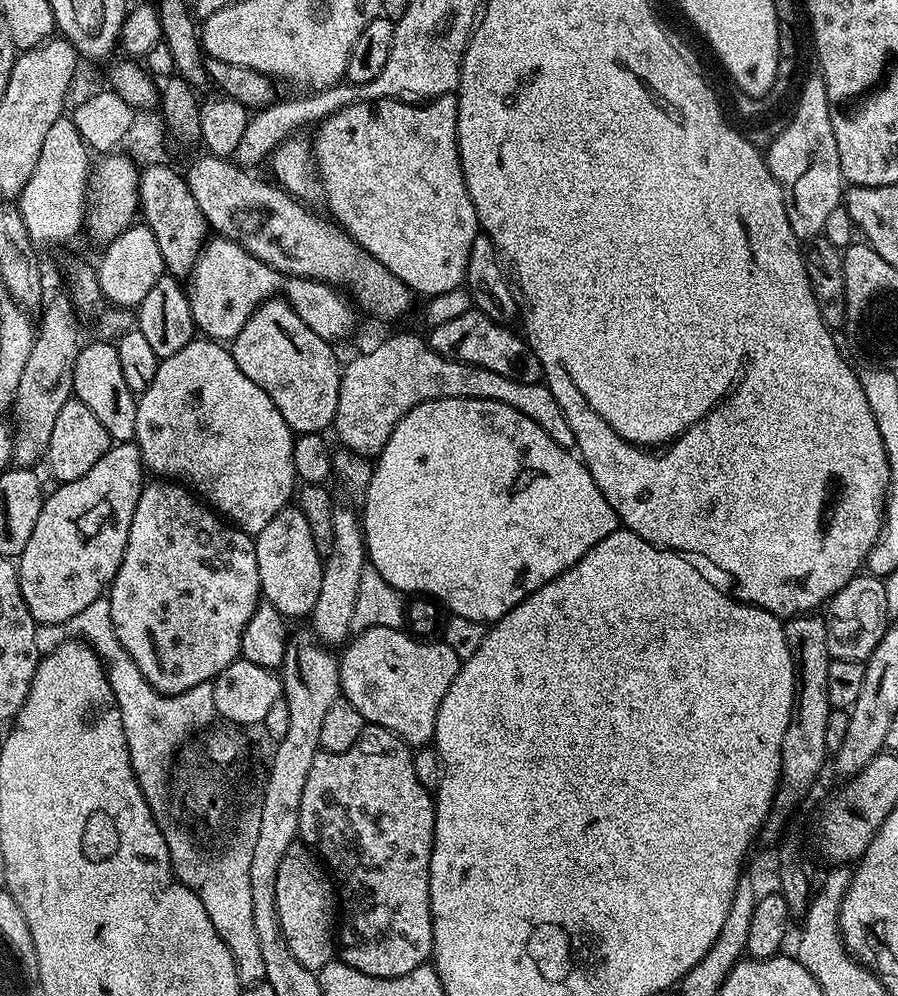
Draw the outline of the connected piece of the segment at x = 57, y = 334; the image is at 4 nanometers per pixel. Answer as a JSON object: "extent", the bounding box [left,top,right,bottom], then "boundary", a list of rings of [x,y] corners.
{"extent":[11,295,82,468],"boundary":[[[71,295],[56,296],[43,305],[39,313],[36,341],[30,350],[30,359],[22,370],[22,378],[18,381],[15,400],[11,403],[11,411],[16,411],[20,419],[20,429],[15,429],[12,437],[12,458],[19,467],[32,468],[48,455],[50,433],[54,430],[54,421],[62,406],[73,399],[74,362],[82,347],[80,332],[76,329],[78,312],[74,307]]]}

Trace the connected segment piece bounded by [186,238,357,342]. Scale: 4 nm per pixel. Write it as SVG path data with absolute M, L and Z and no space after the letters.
M212 238L205 243L198 262L192 267L186 291L197 329L207 339L217 342L230 342L238 330L246 326L250 314L254 314L259 304L279 296L287 300L298 318L302 318L302 322L306 322L318 338L337 342L356 328L357 309L339 287L326 284L323 280L287 276L254 258L254 254L247 252L241 244L223 238Z

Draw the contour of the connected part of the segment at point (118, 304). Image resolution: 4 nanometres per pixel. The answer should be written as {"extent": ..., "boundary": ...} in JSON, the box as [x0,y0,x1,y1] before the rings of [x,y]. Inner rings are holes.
{"extent":[95,222,166,309],"boundary":[[[133,222],[118,238],[103,245],[100,264],[95,265],[101,297],[117,309],[135,309],[150,294],[154,282],[166,274],[162,250],[158,250],[158,238],[143,222]]]}

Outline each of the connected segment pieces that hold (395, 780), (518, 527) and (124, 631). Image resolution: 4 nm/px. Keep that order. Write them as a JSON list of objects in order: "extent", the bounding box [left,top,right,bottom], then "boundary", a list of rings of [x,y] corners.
[{"extent":[299,723,436,978],"boundary":[[[365,723],[362,734],[354,746],[345,752],[319,751],[310,766],[310,774],[306,774],[306,787],[302,790],[302,806],[300,807],[299,839],[326,865],[335,891],[338,893],[338,956],[354,966],[354,970],[362,970],[362,974],[374,974],[378,978],[398,978],[402,974],[410,974],[414,966],[429,963],[432,955],[432,911],[430,910],[430,854],[434,842],[434,818],[436,802],[433,793],[418,782],[418,774],[414,774],[413,749],[399,740],[393,732],[377,724]]]},{"extent":[362,398,618,626],"boundary":[[[442,398],[422,402],[394,426],[386,446],[375,457],[372,466],[370,486],[362,493],[364,512],[362,508],[362,527],[364,530],[364,547],[367,563],[390,586],[394,586],[402,594],[423,594],[440,601],[445,609],[448,608],[453,617],[461,620],[473,620],[485,626],[491,626],[509,612],[518,602],[522,602],[534,590],[538,590],[546,582],[550,582],[558,574],[562,574],[574,562],[582,559],[586,553],[602,538],[615,532],[618,521],[610,502],[602,498],[602,490],[590,478],[590,470],[575,451],[558,446],[538,422],[526,418],[514,406],[506,406],[502,402],[493,400],[479,400],[478,398]]]},{"extent":[106,478,262,696],"boundary":[[[163,478],[153,479],[151,482],[145,483],[142,494],[138,498],[138,506],[134,510],[134,522],[130,522],[130,534],[126,542],[124,557],[120,563],[118,574],[112,579],[106,595],[110,602],[110,622],[114,622],[114,634],[118,638],[118,642],[122,642],[122,646],[126,646],[126,654],[130,654],[130,658],[134,658],[134,662],[138,662],[138,670],[142,670],[142,678],[146,678],[150,687],[156,692],[164,693],[165,696],[173,696],[199,684],[209,683],[240,656],[242,634],[246,630],[254,610],[262,603],[255,539],[249,533],[221,519],[211,507],[201,503],[187,487]]]}]

